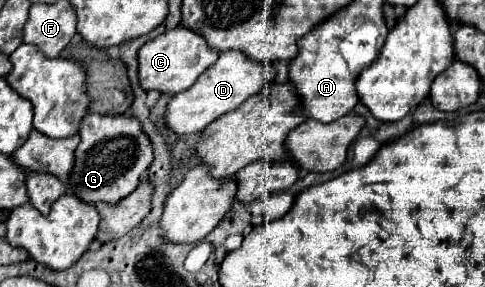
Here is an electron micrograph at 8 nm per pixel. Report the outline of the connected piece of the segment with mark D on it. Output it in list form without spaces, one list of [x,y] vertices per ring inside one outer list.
[[[223,51],[219,53],[219,61],[213,63],[189,89],[177,93],[169,101],[167,113],[165,113],[167,127],[179,135],[199,133],[221,115],[241,107],[243,101],[259,93],[269,81],[273,81],[273,77],[275,77],[275,71],[271,67],[251,59],[243,51]]]

